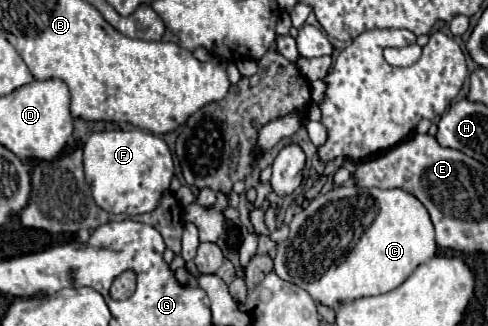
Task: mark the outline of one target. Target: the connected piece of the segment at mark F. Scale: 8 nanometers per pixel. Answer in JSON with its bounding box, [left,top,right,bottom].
[84,131,174,215]

